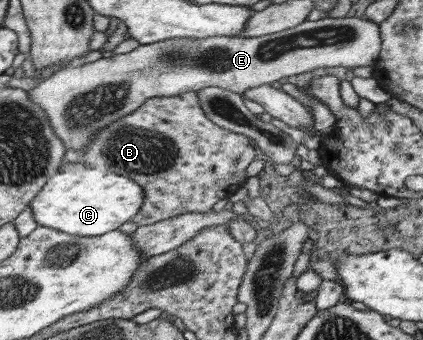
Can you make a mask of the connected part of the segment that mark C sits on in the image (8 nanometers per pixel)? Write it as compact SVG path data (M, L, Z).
M79 159L65 162L60 167L60 173L48 179L30 205L38 225L76 236L97 237L118 230L122 224L134 220L145 202L146 192L134 179L116 174L108 167L89 167Z

